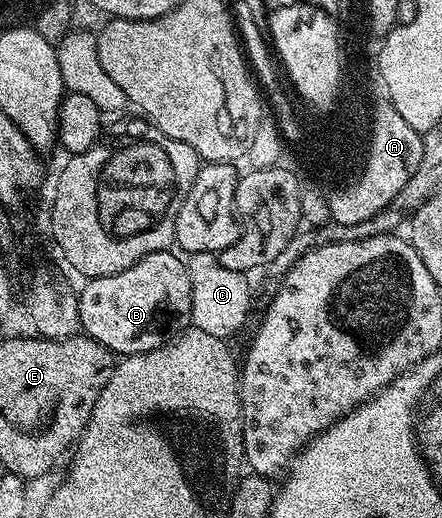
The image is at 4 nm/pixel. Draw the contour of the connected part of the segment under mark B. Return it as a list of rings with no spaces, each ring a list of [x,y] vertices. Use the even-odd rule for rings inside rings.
[[[177,252],[149,253],[124,271],[103,277],[91,277],[85,284],[78,293],[81,332],[96,339],[96,343],[104,343],[104,347],[111,349],[115,355],[159,349],[180,336],[184,330],[191,328],[192,283],[187,262]]]

